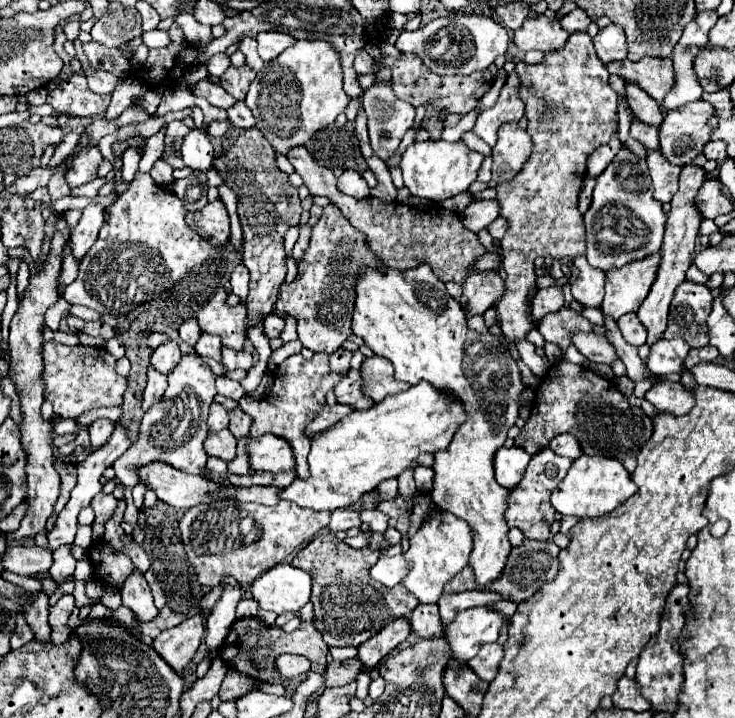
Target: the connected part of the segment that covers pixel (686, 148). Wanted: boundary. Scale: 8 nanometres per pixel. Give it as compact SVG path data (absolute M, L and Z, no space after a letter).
M694 101L690 105L684 105L682 109L668 111L662 125L660 125L660 151L672 165L686 165L690 163L698 153L704 151L704 145L708 143L712 129L708 127L710 117L714 117L714 107L708 101Z

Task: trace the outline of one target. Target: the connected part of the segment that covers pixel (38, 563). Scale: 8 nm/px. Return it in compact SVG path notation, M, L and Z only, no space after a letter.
M8 547L2 557L2 565L18 575L44 573L50 569L52 561L52 551L44 547Z

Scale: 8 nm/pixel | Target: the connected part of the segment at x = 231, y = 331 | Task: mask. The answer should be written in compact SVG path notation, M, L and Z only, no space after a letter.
M220 287L216 295L198 311L198 323L204 333L216 333L222 337L222 345L234 351L242 351L248 341L246 335L246 307L226 305L226 289Z

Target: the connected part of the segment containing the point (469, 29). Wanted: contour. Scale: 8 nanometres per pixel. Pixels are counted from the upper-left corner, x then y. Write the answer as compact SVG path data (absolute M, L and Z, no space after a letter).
M484 15L440 17L416 31L402 31L396 39L396 49L418 53L424 65L436 75L470 75L474 71L486 71L496 57L506 55L508 33L498 21Z

